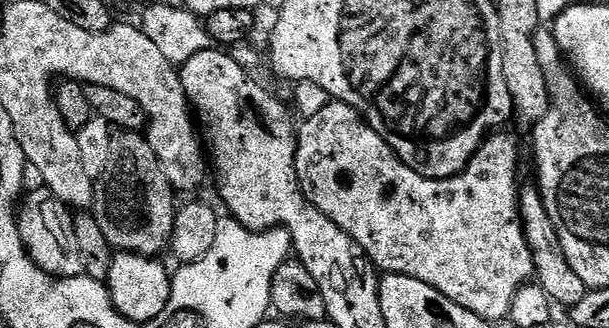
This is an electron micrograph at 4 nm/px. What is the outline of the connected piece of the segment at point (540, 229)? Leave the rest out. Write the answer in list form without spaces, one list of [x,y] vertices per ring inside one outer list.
[[[531,183],[531,185],[525,186],[524,189],[522,186],[518,190],[518,195],[519,218],[523,221],[525,239],[529,243],[529,251],[533,255],[533,263],[535,264],[534,280],[542,287],[545,295],[552,303],[556,306],[564,305],[564,310],[570,311],[577,303],[581,303],[581,299],[585,299],[589,290],[585,287],[585,283],[581,283],[577,271],[573,271],[569,267],[569,259],[561,245],[559,232],[549,215],[538,184]]]

